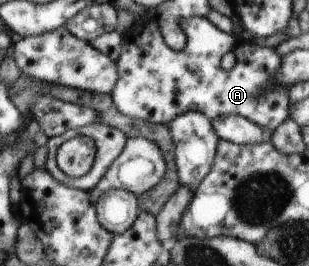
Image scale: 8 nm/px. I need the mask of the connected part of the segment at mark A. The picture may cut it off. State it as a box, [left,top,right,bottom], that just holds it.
[111,17,290,131]

